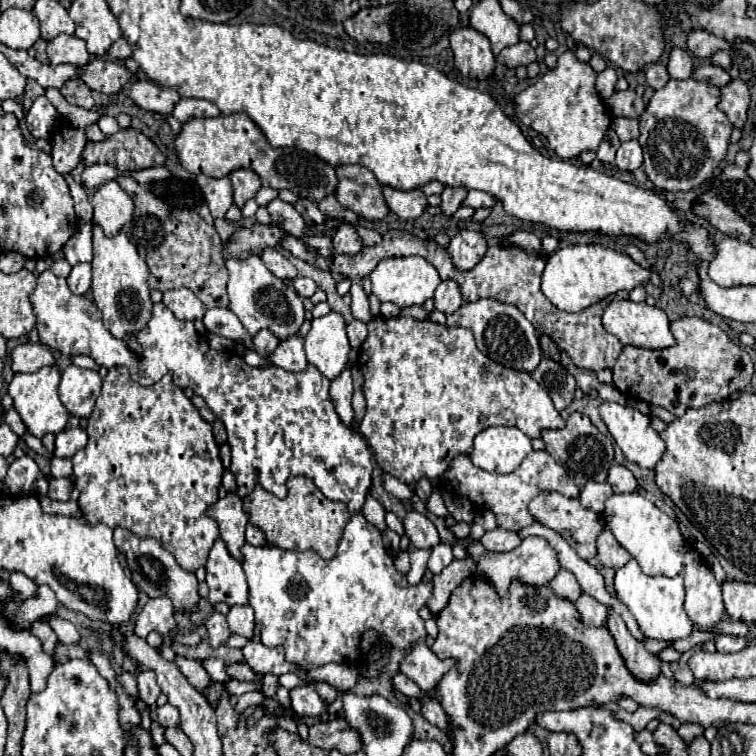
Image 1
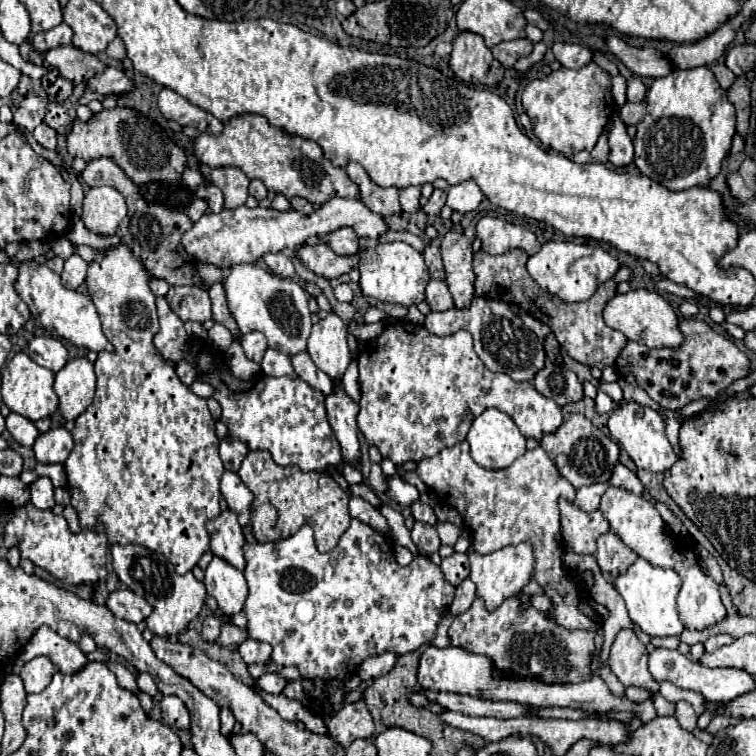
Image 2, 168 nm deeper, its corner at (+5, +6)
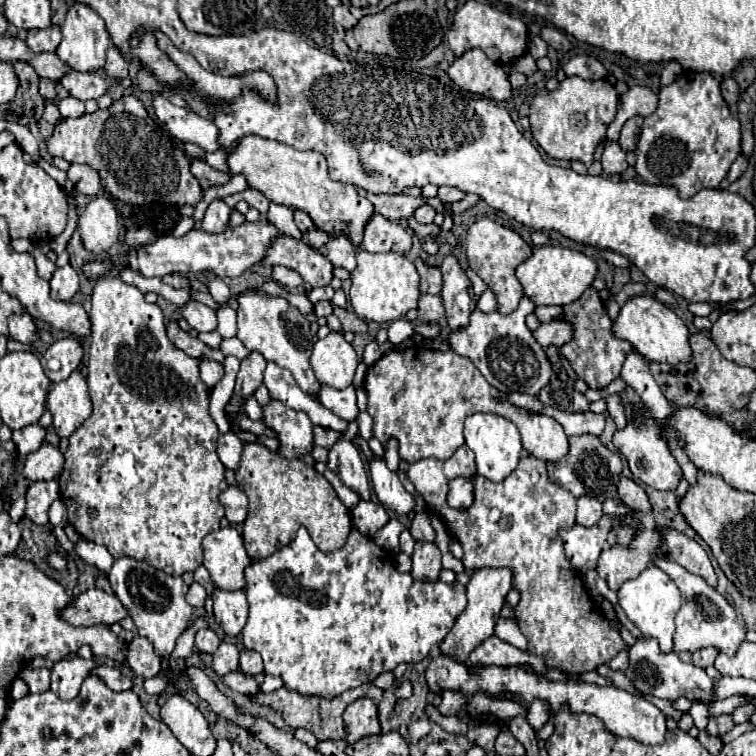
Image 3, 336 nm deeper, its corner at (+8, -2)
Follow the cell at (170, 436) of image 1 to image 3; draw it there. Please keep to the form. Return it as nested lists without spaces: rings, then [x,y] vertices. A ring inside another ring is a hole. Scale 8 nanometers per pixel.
[[[105,275],[97,279],[91,295],[91,349],[89,349],[89,375],[87,375],[87,385],[89,385],[89,395],[93,401],[93,415],[69,437],[69,447],[65,451],[65,467],[59,477],[59,499],[63,501],[65,495],[65,507],[69,515],[69,523],[77,529],[77,533],[93,541],[97,545],[105,545],[115,559],[119,557],[131,557],[139,561],[147,561],[155,569],[165,571],[167,575],[183,575],[185,571],[195,571],[203,563],[203,549],[201,549],[201,539],[219,529],[219,521],[223,517],[223,505],[219,503],[219,493],[225,491],[229,485],[225,481],[225,467],[219,461],[215,449],[217,449],[217,439],[219,439],[219,429],[209,413],[209,399],[211,391],[209,387],[201,381],[199,377],[199,363],[201,359],[189,357],[181,349],[177,349],[169,339],[167,339],[167,329],[165,329],[165,319],[163,313],[157,305],[145,303],[143,293],[135,285],[123,283],[119,277]]]

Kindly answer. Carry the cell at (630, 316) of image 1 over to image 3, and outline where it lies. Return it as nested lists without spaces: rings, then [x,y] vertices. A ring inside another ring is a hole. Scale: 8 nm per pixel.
[[[643,295],[643,297],[629,299],[613,323],[613,333],[617,337],[629,341],[649,361],[671,363],[671,365],[691,361],[687,325],[681,321],[679,315],[675,315],[671,309],[667,309],[661,301],[657,301],[653,297]]]

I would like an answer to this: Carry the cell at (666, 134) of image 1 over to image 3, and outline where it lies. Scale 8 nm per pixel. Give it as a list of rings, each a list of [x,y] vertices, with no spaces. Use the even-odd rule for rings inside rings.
[[[683,71],[671,85],[661,87],[657,111],[645,117],[635,171],[651,185],[677,187],[687,199],[701,189],[719,187],[739,153],[741,127],[721,95],[719,81],[711,73]]]

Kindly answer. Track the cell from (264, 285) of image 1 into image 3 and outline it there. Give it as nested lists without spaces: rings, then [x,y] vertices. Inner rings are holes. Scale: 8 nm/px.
[[[249,291],[249,293],[239,295],[237,327],[239,327],[237,337],[241,339],[241,343],[247,349],[261,353],[267,361],[273,361],[279,367],[291,371],[297,385],[305,393],[309,393],[313,399],[317,399],[321,385],[315,379],[315,373],[309,363],[311,349],[313,349],[313,341],[311,341],[313,337],[309,331],[309,323],[305,319],[305,315],[299,313],[299,309],[289,305],[283,297],[269,297],[265,293]]]

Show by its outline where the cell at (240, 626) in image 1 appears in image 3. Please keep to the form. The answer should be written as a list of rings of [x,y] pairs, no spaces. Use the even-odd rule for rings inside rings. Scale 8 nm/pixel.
[[[191,583],[189,591],[187,591],[187,595],[185,595],[187,603],[193,605],[193,607],[203,607],[205,597],[207,597],[207,593],[205,593],[205,589],[203,589],[199,583]]]

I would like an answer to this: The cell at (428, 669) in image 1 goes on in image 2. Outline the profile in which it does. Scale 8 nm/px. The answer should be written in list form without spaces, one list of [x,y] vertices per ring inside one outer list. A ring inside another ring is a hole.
[[[428,645],[420,657],[418,683],[424,689],[466,693],[466,695],[478,695],[478,697],[482,695],[484,699],[492,699],[492,701],[516,701],[516,703],[532,705],[532,707],[572,707],[572,709],[584,709],[588,713],[596,713],[596,711],[600,713],[610,709],[632,711],[644,723],[656,717],[656,709],[652,701],[632,703],[626,697],[614,697],[608,691],[606,683],[596,675],[590,681],[582,681],[576,685],[546,685],[546,683],[534,683],[534,679],[506,679],[494,671],[490,659],[486,659],[484,655],[462,651],[458,647],[438,649],[434,645]]]

